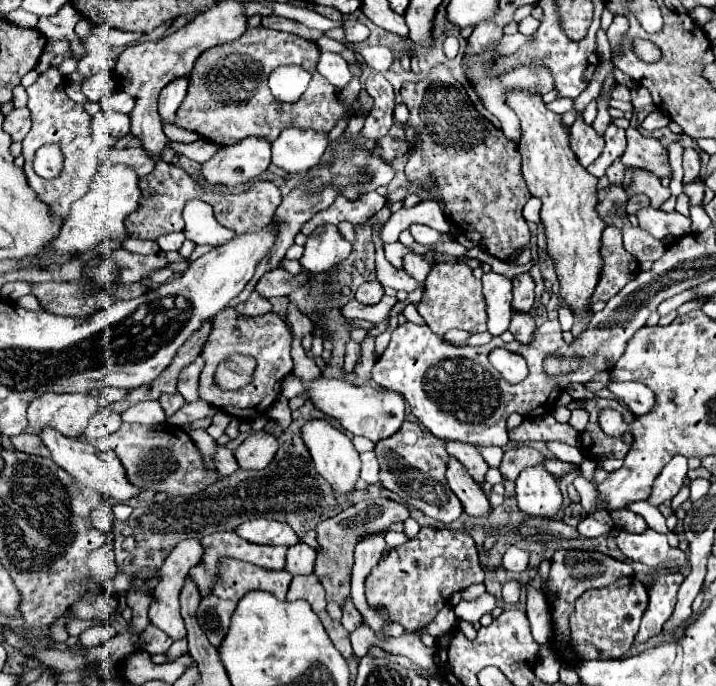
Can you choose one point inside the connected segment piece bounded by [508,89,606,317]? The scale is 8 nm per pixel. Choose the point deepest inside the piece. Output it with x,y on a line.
569,195

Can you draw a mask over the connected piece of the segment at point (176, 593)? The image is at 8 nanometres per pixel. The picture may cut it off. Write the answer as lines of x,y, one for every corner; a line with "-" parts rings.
186,539
186,541
180,541
172,553
166,557
166,561
162,563
162,567
158,569
158,575
160,575
160,581
158,585
154,587
152,595
152,605
150,605
150,611
148,611
148,617
150,621
160,627
168,637
172,637
174,641
178,639
184,639
186,637
186,629
184,629
184,619
180,615
180,591
182,591
182,585
184,585
184,579
188,577
188,571
190,567
194,567
196,563
200,563
200,557
202,557
204,549
200,549
200,541
198,539

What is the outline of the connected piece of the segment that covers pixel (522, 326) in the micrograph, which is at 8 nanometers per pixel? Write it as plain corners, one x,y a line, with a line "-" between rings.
514,313
512,321
510,321
510,333
514,333
518,343
532,343
534,341
534,333
536,333
536,323
532,319
530,313

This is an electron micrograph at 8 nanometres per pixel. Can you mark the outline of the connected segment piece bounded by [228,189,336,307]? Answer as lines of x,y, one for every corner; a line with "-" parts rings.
292,189
292,191
288,193
288,197
280,203
280,207
278,207
278,211
276,211
276,215
274,215
274,219
276,219
276,223
278,223
278,233
276,233
276,243
274,243
270,255
268,255
264,261
260,261
260,265
256,267
256,275
252,277
252,281
248,281
246,289
244,289
236,299
232,299
232,301
228,303
228,307
236,307
238,303
244,303
244,301
250,297
250,293
252,293
252,289
256,287
256,283
260,281
260,277
280,265
280,261
284,259
288,247
294,243
294,237
300,233
300,227
304,225
304,221
310,221
318,211
326,209
334,199
336,199
336,191
332,191
332,189
324,189
322,193
316,193
316,195
312,195
312,197
304,197
300,189

